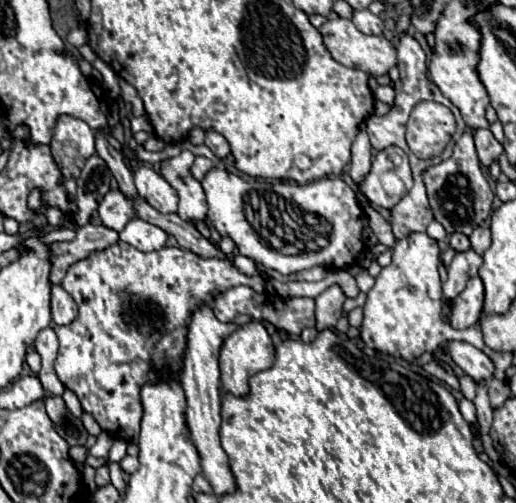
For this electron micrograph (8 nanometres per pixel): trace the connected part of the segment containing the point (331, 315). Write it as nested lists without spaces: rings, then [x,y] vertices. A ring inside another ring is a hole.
[[[339,284],[329,286],[325,292],[321,292],[315,302],[315,318],[317,318],[317,330],[323,328],[333,328],[337,324],[337,320],[341,318],[341,310],[343,310],[343,302],[347,300],[347,296],[343,294]]]

